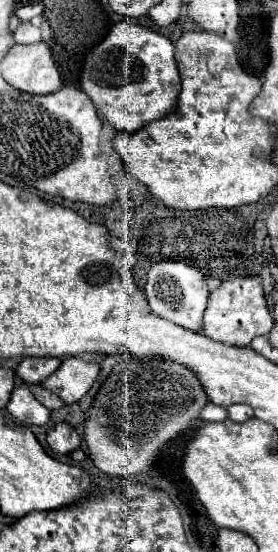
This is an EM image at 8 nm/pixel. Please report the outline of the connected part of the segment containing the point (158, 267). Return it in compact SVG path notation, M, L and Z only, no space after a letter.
M164 260L160 264L154 264L148 272L148 284L144 292L146 292L148 308L156 316L166 318L190 332L202 332L204 310L210 298L210 290L206 286L204 274L198 268L188 266L186 262L180 260Z

